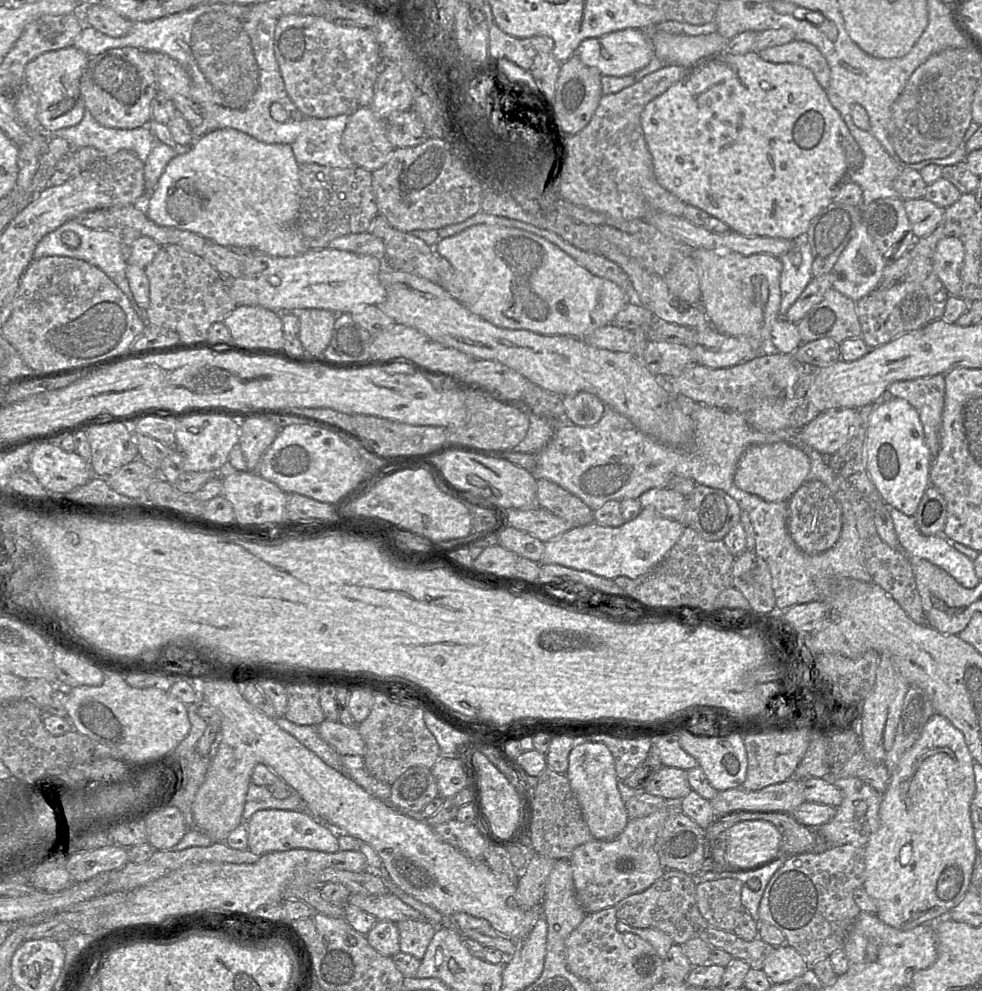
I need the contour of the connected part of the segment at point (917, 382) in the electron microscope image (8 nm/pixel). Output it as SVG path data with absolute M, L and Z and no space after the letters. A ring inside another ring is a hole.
M943 374L895 381L888 387L888 391L894 397L906 399L918 411L924 426L926 443L930 448L932 461L940 449L945 389L946 382Z

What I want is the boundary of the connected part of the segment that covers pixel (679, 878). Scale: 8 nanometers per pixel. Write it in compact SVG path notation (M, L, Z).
M666 870L656 882L644 891L629 895L614 908L618 920L634 928L654 928L668 934L675 944L682 945L690 939L700 938L711 947L729 953L734 959L745 961L750 968L762 970L765 959L775 949L759 938L746 941L733 932L719 930L710 925L700 914L695 899L696 885L690 875L681 871Z

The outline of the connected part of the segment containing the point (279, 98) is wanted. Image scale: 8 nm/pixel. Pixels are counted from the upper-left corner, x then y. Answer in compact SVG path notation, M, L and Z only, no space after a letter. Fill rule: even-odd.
M236 3L202 4L158 19L133 22L129 32L121 37L111 37L89 25L85 25L76 38L74 47L82 50L89 57L95 57L114 48L135 47L145 51L164 53L177 60L191 78L190 98L202 110L203 122L196 128L191 128L193 141L213 130L233 128L263 143L290 145L299 165L315 163L339 169L354 167L354 162L342 145L342 134L347 125L349 115L341 114L329 118L309 117L300 112L289 97L275 56L275 29L277 22L278 19L269 15L262 5ZM273 103L281 104L286 110L289 114L287 121L278 122L272 118L270 107ZM309 143L315 145L313 153L306 151Z

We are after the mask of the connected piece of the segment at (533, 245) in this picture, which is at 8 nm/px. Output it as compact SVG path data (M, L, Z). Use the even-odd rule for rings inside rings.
M477 224L454 236L440 239L434 246L434 250L439 256L448 260L463 278L463 291L459 296L458 301L472 313L500 328L511 330L529 330L541 335L584 338L594 330L611 324L618 312L628 303L625 292L617 284L610 280L593 275L587 269L580 266L571 256L562 251L555 244L543 237L522 229Z

